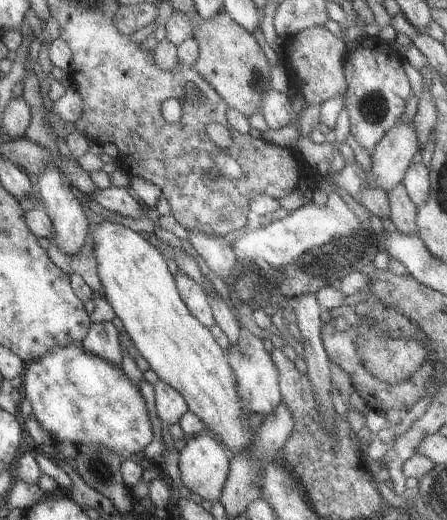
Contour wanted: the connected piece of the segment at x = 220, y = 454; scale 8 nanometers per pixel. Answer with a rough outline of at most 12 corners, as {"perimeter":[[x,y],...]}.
{"perimeter":[[204,431],[178,452],[191,497],[214,503],[228,475],[227,450]]}

